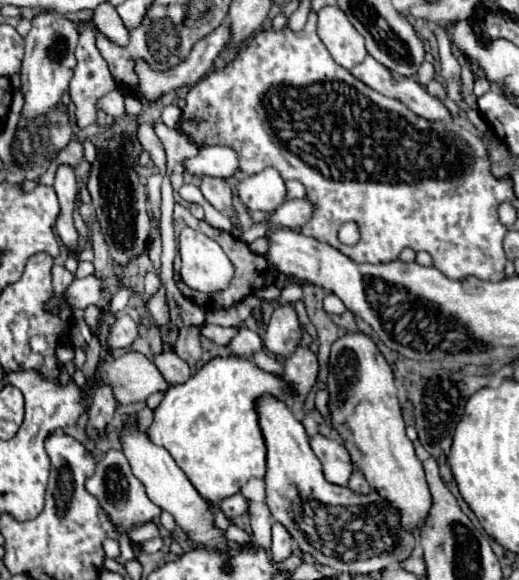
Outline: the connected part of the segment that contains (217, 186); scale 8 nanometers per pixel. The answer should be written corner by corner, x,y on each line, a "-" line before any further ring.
202,177
200,191
208,199
210,205
214,205
222,215
234,219
236,209
232,203
232,189
224,179
214,179
214,177

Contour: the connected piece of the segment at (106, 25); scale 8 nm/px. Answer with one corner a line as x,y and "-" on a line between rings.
110,3
98,5
94,9
92,23
96,25
96,29
100,33
104,33
114,43
118,43
118,45
126,45
128,43
128,29
124,27
124,23
122,23
120,15
116,13
114,5
110,5

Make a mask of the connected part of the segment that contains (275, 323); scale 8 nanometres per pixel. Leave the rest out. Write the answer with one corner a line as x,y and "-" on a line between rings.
290,305
276,307
264,337
266,349
286,359
290,357
290,353
294,353
294,349
298,349
300,339
302,339
302,329
296,311

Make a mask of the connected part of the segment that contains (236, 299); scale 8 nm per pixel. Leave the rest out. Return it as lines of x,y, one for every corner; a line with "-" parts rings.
200,221
200,231
204,233
204,235
210,235
214,241
218,241
220,243
220,247
224,249
224,253
226,255
230,255
230,261
234,263
234,267
236,267
236,275
234,275
234,279
232,279
232,283
230,283
230,287
228,289
224,289
224,291
217,292
216,295
199,293
198,291
192,290
190,291
188,297
191,297
196,301
196,305
200,305
202,309
206,309
206,311
210,311
210,303
212,303
212,311
218,311
218,309
228,309
228,307
232,307
232,305
238,305
240,301
244,301
248,295
252,295
254,291
258,291
258,289
262,289
262,287
266,287
266,285
272,285
274,283
274,277
278,275
278,271
268,263
268,259
264,257
264,255
256,255
256,253
252,253
250,251
250,247
244,243
244,241
240,241
240,239
236,239
236,237
232,237
230,233
226,233
226,231
220,231
220,229
214,229
212,225
208,225
206,221

